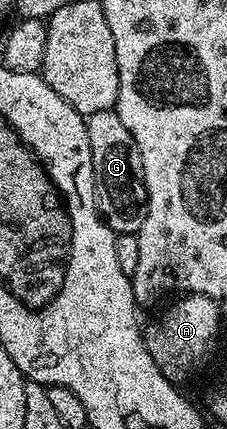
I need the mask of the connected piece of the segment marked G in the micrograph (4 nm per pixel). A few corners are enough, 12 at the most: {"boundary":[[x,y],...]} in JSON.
{"boundary":[[113,109],[87,116],[96,210],[139,233],[142,153]]}

